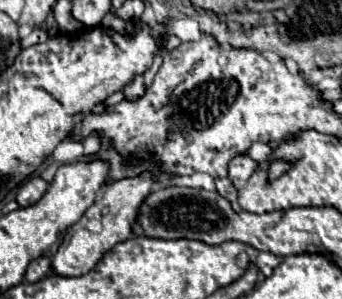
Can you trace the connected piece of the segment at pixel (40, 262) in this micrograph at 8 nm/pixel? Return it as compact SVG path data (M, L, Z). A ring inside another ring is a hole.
M38 257L34 259L28 269L26 269L26 281L36 283L40 279L44 279L50 273L50 257Z

